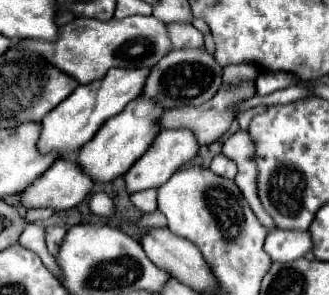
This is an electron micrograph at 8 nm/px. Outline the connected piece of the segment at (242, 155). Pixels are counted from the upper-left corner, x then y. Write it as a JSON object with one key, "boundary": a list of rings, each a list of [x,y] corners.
{"boundary":[[[239,130],[231,138],[225,140],[221,154],[237,164],[239,172],[237,172],[235,182],[237,182],[239,190],[243,192],[243,196],[249,202],[255,216],[263,222],[263,226],[267,226],[271,230],[271,228],[275,228],[275,224],[271,222],[271,216],[267,216],[267,212],[263,210],[263,206],[261,206],[261,202],[255,194],[255,174],[257,174],[257,170],[255,170],[255,150],[253,148],[255,146],[253,146],[249,134]]]}

